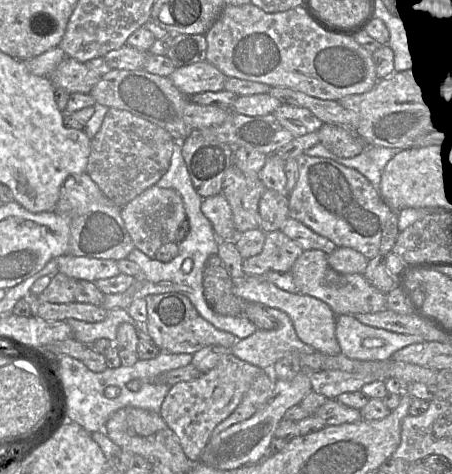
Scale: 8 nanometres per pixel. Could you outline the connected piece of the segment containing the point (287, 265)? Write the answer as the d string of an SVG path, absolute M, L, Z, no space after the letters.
M282 231L266 234L262 251L253 257L244 259L245 276L261 276L267 272L289 272L295 261L304 251Z

